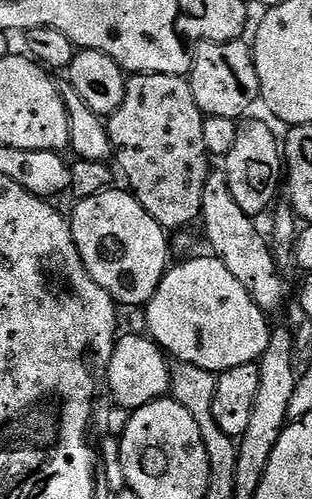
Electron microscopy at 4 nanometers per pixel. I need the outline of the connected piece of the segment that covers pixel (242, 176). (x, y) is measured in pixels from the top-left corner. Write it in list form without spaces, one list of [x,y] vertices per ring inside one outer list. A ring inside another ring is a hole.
[[[247,122],[240,126],[238,140],[234,140],[234,148],[223,159],[222,169],[238,208],[253,216],[267,215],[277,201],[276,193],[282,190],[282,171],[285,169],[282,142],[266,123]]]

